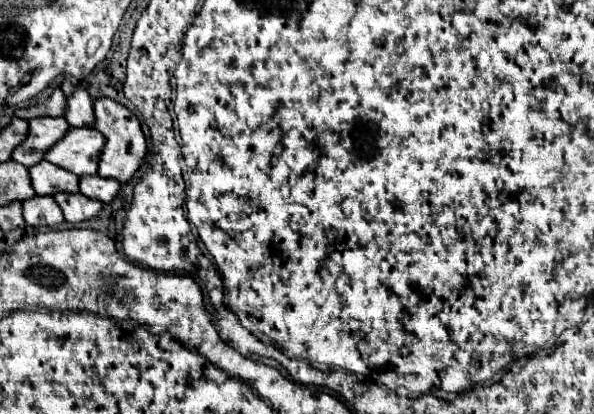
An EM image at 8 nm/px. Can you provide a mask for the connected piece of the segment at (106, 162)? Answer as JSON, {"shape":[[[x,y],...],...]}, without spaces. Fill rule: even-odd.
{"shape":[[[100,97],[94,101],[94,115],[96,115],[96,121],[92,127],[96,131],[100,131],[106,139],[106,145],[98,159],[98,175],[112,177],[120,183],[128,183],[132,179],[132,175],[138,171],[138,167],[146,155],[146,139],[142,135],[140,121],[130,109],[126,109],[124,105],[120,105],[118,101],[114,101],[110,97]]]}

